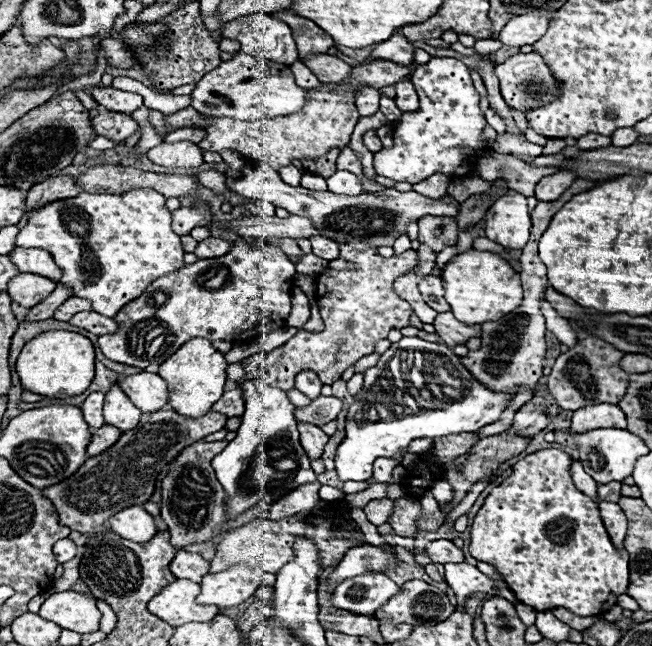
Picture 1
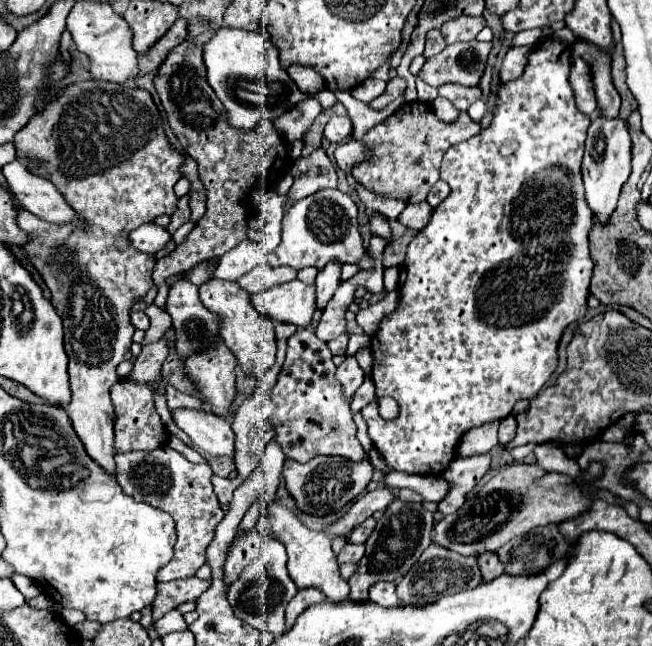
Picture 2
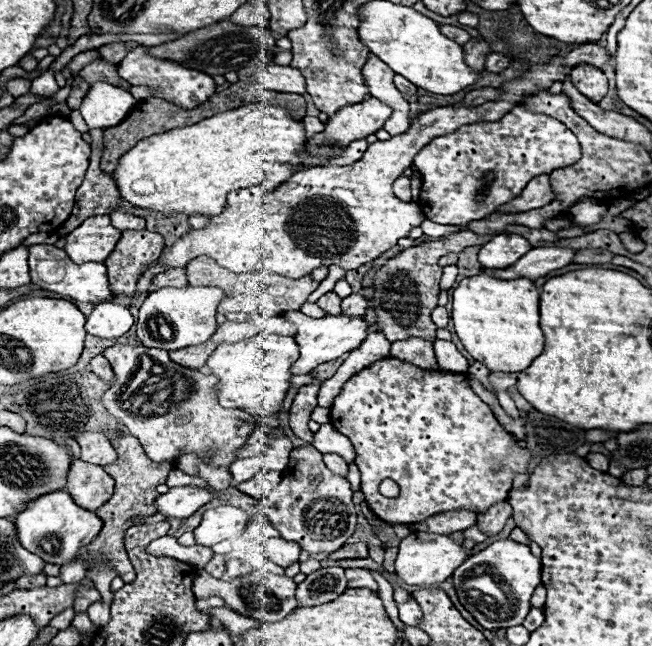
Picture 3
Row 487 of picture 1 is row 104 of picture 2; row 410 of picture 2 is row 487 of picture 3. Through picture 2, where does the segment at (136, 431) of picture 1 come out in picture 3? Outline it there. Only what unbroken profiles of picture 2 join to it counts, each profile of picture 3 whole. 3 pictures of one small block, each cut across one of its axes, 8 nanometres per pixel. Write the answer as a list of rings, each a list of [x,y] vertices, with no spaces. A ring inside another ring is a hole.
[[[74,460],[72,466],[74,468],[70,468],[68,472],[66,490],[78,506],[86,510],[96,510],[106,500],[110,500],[114,492],[114,480],[104,472],[102,466],[82,460]]]

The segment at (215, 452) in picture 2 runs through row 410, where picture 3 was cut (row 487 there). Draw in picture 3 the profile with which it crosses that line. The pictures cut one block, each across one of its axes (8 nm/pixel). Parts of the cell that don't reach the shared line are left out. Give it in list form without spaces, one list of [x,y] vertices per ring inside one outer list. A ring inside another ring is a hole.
[[[176,486],[170,488],[166,494],[158,496],[154,504],[158,506],[158,512],[170,518],[188,518],[192,516],[200,506],[208,504],[214,498],[210,488],[198,488],[198,486]]]

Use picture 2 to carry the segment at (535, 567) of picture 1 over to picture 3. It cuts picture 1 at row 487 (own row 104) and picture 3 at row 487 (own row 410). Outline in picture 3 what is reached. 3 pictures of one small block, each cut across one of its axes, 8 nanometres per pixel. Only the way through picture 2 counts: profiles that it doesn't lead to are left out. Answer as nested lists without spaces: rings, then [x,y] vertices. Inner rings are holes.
[[[384,358],[384,360],[378,360],[374,364],[370,364],[368,368],[360,370],[358,374],[354,374],[344,386],[342,386],[342,392],[336,396],[334,404],[332,404],[332,412],[330,412],[330,422],[334,424],[334,428],[338,432],[342,432],[346,438],[350,438],[350,442],[354,444],[356,448],[356,466],[360,468],[360,482],[362,482],[362,492],[364,492],[364,498],[368,502],[368,506],[372,508],[372,512],[388,522],[388,524],[414,524],[414,522],[422,522],[426,518],[430,518],[432,514],[440,514],[440,512],[450,512],[450,510],[472,510],[476,514],[484,512],[486,508],[490,508],[492,504],[498,504],[498,502],[504,502],[508,498],[508,492],[512,488],[512,478],[518,474],[518,472],[524,472],[528,468],[528,458],[530,458],[530,452],[526,448],[520,448],[518,446],[518,440],[508,434],[500,424],[498,420],[494,418],[492,410],[470,390],[468,386],[468,374],[452,374],[452,372],[438,372],[438,374],[432,374],[428,370],[422,370],[414,364],[408,364],[404,360],[398,360],[398,358]],[[386,478],[392,478],[398,486],[400,486],[400,496],[396,498],[384,498],[380,492],[378,492],[378,486],[382,480]]]

